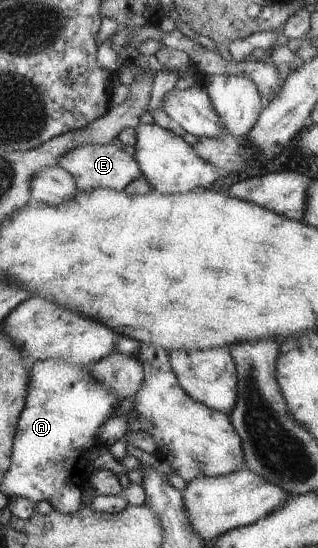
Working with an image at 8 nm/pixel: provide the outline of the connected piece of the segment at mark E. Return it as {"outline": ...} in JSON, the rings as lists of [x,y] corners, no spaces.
{"outline":[[[112,143],[79,145],[59,155],[56,164],[73,177],[79,191],[90,191],[94,188],[124,190],[129,183],[142,175],[135,157]]]}

